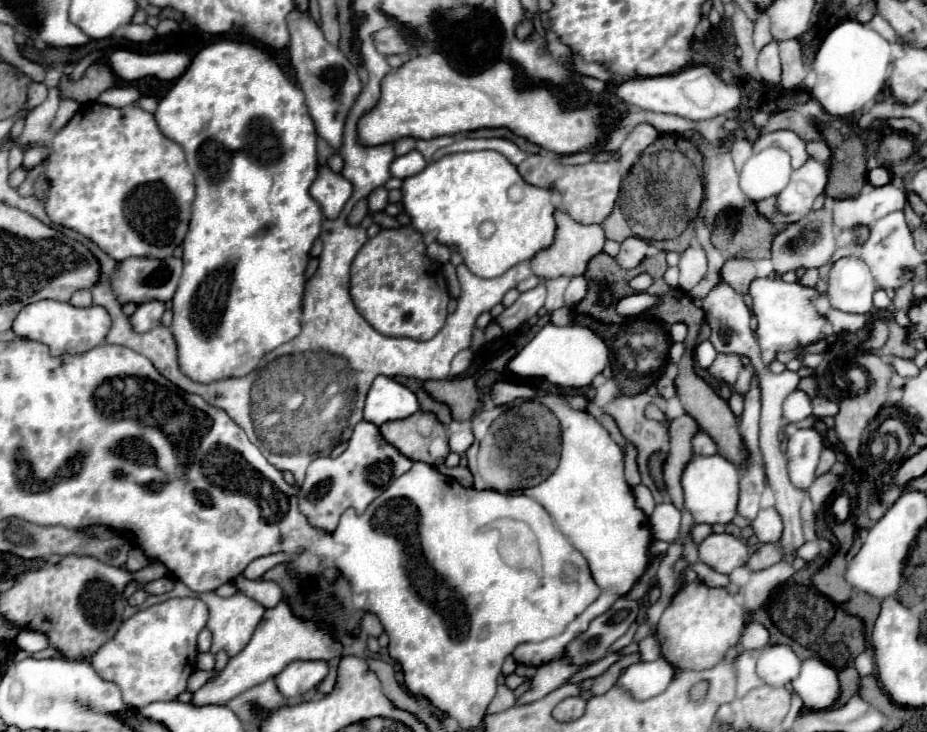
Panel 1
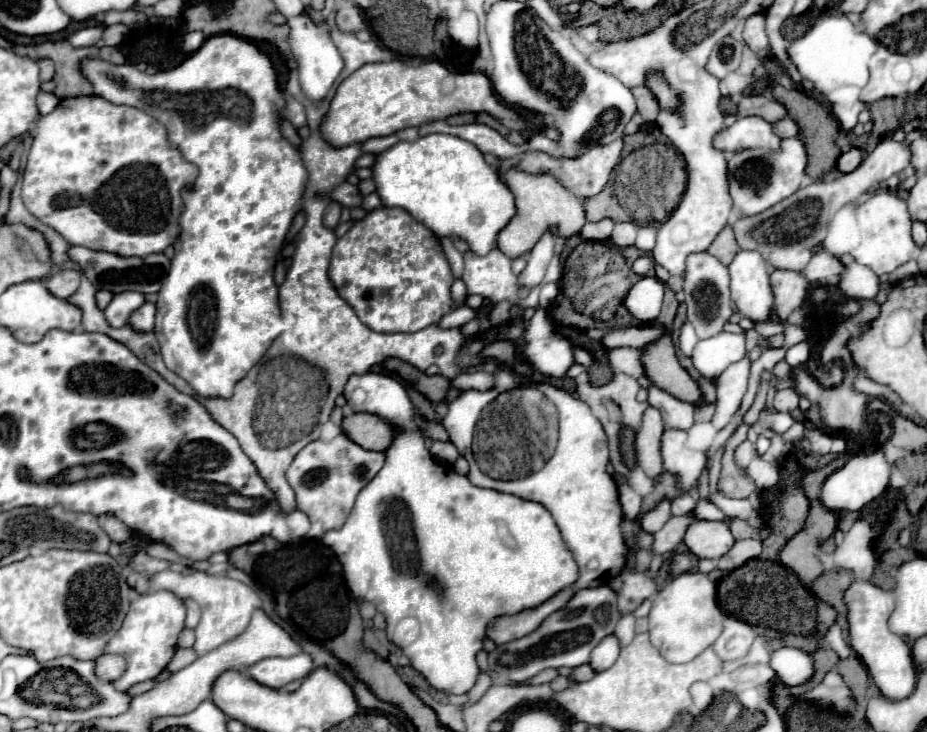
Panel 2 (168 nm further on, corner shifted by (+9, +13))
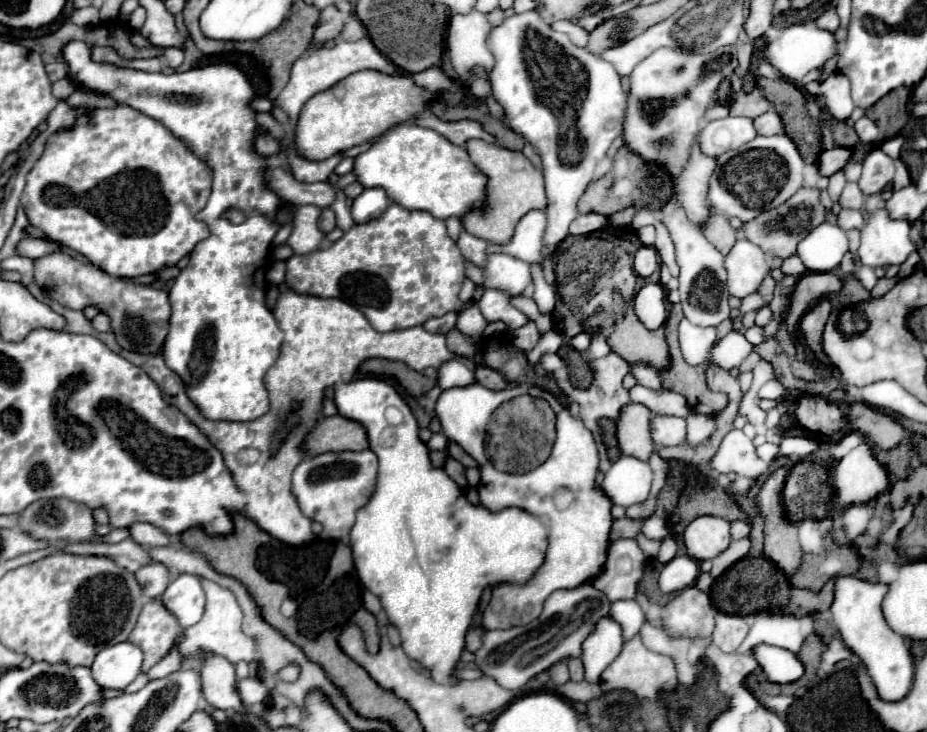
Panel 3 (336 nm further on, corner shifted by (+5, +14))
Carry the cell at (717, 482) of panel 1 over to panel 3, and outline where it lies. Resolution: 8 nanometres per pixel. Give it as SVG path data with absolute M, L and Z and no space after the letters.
M655 415L651 417L651 437L655 445L675 447L685 443L685 419Z

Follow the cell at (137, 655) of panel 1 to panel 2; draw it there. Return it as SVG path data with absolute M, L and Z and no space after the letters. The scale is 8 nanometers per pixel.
M169 590L141 594L131 602L123 626L103 648L103 654L119 654L127 660L125 672L113 682L117 690L127 692L133 684L139 684L149 678L157 678L167 668L167 664L177 652L177 638L185 628L185 612L187 612L185 600Z

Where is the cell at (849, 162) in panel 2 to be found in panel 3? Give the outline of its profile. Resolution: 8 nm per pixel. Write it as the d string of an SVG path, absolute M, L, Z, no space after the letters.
M835 147L835 149L821 151L821 155L817 159L819 161L819 173L825 175L825 177L837 173L839 169L845 167L849 157L851 157L851 151L845 149L845 147Z

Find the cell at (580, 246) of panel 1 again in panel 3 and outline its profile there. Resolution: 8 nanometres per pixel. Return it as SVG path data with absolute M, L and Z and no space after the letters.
M469 139L465 149L477 169L487 177L487 199L481 209L469 211L461 221L467 233L477 235L491 243L509 243L517 221L531 209L545 209L545 185L543 173L531 165L531 161L521 151L509 151L479 139Z

